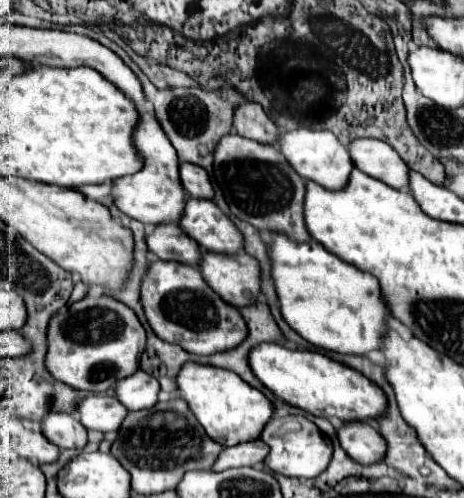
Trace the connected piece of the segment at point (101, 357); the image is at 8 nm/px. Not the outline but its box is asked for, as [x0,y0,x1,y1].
[46,296,146,392]

